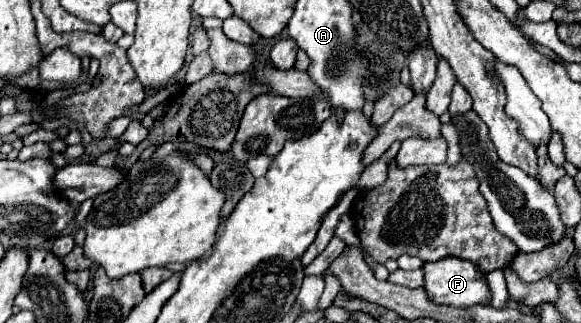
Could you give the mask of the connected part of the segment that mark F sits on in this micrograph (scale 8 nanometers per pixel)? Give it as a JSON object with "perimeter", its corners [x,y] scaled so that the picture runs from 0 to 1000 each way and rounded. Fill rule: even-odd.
{"perimeter":[[[773,796],[749,814],[731,814],[728,833],[731,833],[731,901],[749,938],[776,944],[776,950],[811,950],[821,938],[835,938],[835,944],[845,938],[845,901],[838,864],[831,870],[831,839],[811,808]]]}

